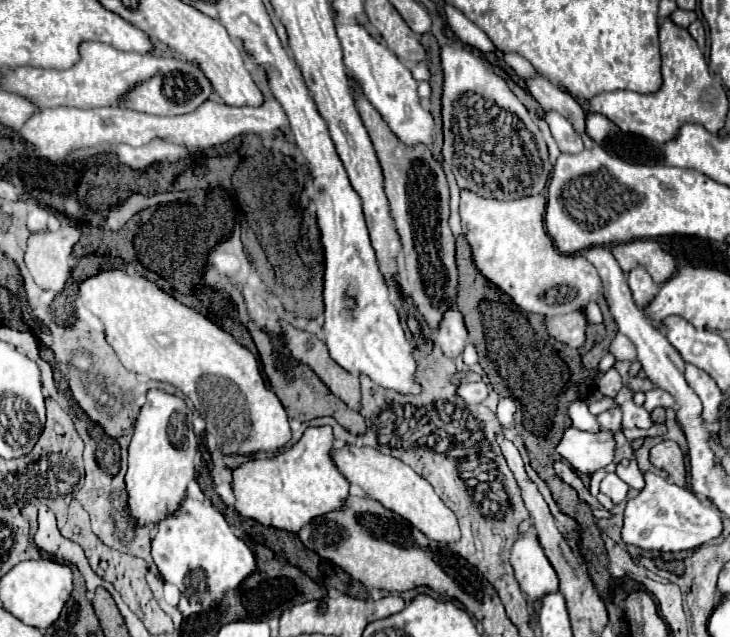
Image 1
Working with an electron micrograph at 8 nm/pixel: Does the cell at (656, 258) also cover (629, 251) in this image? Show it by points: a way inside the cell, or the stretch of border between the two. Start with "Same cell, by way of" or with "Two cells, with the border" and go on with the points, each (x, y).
Same cell, by way of (643, 251)

